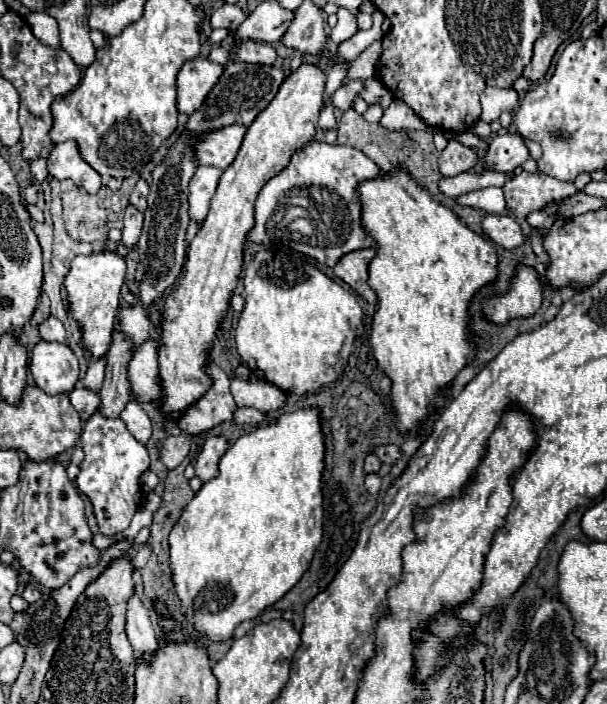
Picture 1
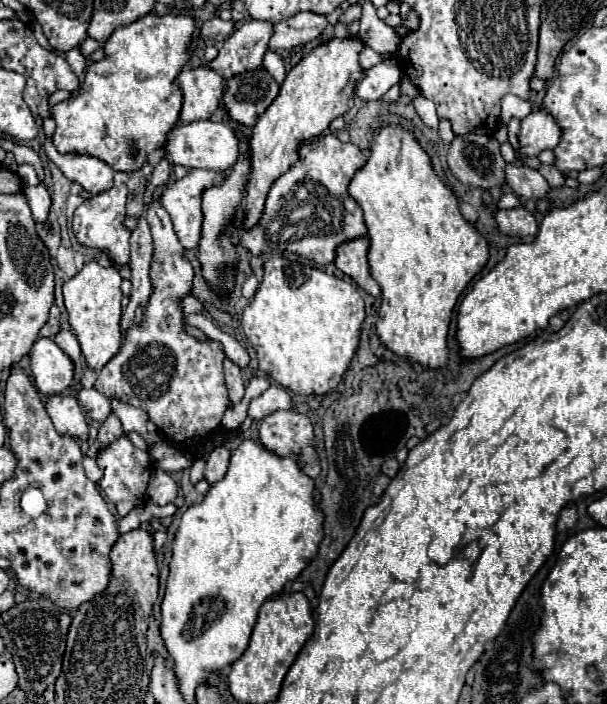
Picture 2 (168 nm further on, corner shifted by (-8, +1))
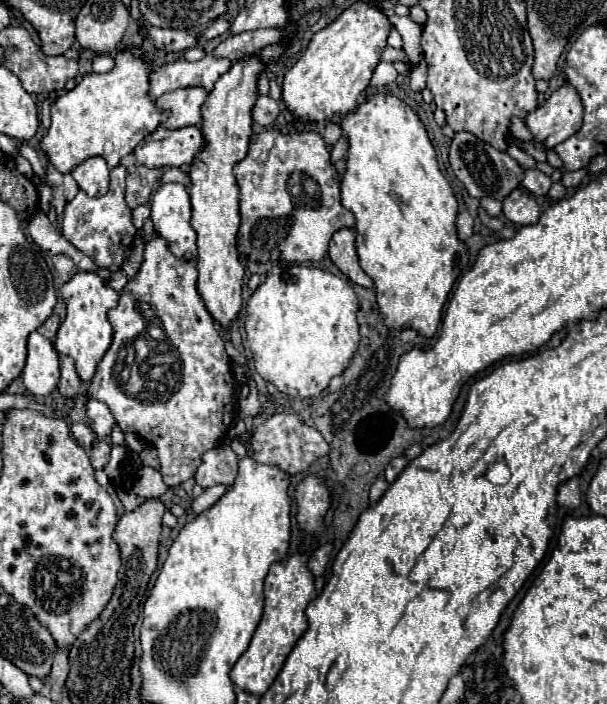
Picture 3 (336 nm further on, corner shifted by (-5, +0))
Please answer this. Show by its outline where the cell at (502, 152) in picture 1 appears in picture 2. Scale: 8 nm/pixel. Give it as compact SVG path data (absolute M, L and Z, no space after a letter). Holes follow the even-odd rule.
M544 109L532 111L522 119L520 129L520 149L518 155L522 157L536 157L544 149L554 149L562 137L560 125L546 113Z

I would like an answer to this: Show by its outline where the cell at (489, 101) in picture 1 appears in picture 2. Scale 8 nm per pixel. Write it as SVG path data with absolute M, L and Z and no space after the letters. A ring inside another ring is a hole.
M506 95L506 97L502 99L500 121L502 121L504 125L508 125L508 121L510 121L512 117L516 117L516 119L524 119L530 111L532 111L532 107L530 107L528 101L524 101L524 99L516 97L516 95Z

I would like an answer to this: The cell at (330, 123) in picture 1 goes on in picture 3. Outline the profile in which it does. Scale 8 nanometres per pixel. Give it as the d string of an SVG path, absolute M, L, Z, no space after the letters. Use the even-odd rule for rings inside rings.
M331 122L331 124L327 124L327 128L325 128L325 132L323 132L323 138L325 138L329 144L335 144L341 134L343 134L341 126L339 126L337 122Z

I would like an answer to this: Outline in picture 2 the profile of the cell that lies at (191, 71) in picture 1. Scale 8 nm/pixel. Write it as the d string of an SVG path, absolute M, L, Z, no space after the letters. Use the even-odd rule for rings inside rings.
M206 67L182 69L176 77L176 85L182 91L182 123L194 123L202 119L210 119L220 105L222 99L222 77Z

